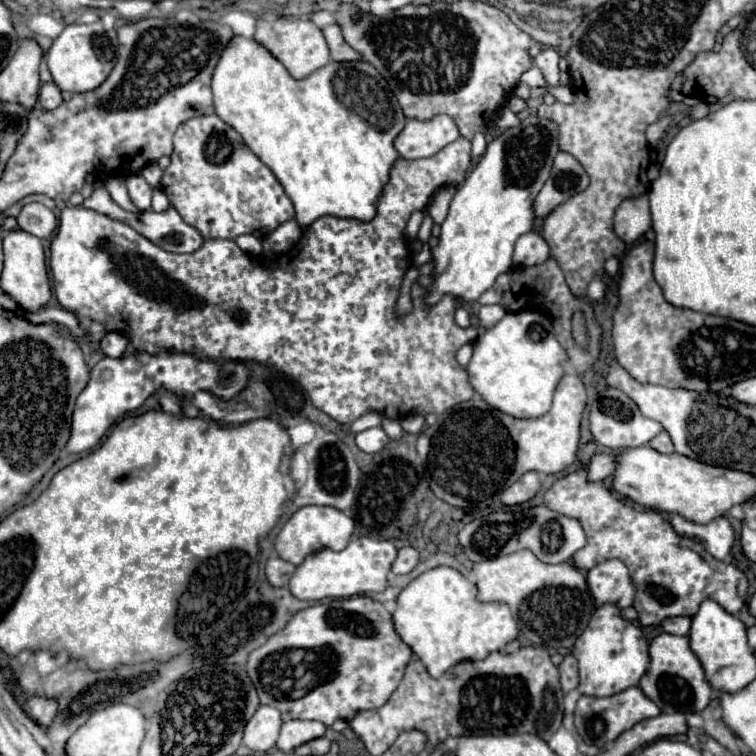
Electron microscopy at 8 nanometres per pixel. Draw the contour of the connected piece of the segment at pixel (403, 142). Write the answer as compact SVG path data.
M437 115L433 117L431 121L415 121L415 119L409 119L403 133L395 139L395 149L399 151L399 155L403 159L423 159L423 157L433 157L437 151L441 151L445 145L453 143L455 139L459 139L459 131L453 123L453 119L449 119L447 115Z

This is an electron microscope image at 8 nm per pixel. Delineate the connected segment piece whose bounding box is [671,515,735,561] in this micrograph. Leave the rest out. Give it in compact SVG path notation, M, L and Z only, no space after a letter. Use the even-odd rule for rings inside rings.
M673 515L671 525L677 535L699 541L719 561L723 561L729 555L731 545L735 541L735 533L725 517L715 517L707 525L695 525L695 523L683 519L681 515Z

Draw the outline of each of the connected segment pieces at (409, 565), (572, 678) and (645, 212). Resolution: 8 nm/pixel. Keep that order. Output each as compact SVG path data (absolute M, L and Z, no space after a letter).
M401 547L397 553L397 559L391 565L391 571L395 575L405 575L413 571L413 567L419 563L419 553L413 547Z
M565 655L563 663L559 665L559 677L561 677L561 687L565 693L577 689L579 675L577 675L577 659L573 655Z
M647 197L627 199L615 211L615 233L627 245L635 243L651 227L651 213Z

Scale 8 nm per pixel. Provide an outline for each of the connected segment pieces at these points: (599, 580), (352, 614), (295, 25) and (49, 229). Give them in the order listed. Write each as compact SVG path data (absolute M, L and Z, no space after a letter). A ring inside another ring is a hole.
M609 559L593 567L587 573L587 585L595 599L595 607L613 603L623 609L633 603L633 583L627 567L619 559Z
M361 595L361 597L343 599L343 601L335 599L327 605L319 603L319 605L299 611L297 615L293 615L293 619L287 623L285 629L281 629L277 635L271 635L263 647L255 649L249 655L245 669L249 671L249 677L253 679L253 683L257 685L261 705L277 707L281 711L283 721L311 719L311 721L321 721L327 727L331 727L337 719L351 721L363 709L379 709L401 683L405 667L411 661L411 657L413 657L413 651L397 635L391 613L387 613L381 603ZM321 657L335 657L335 659L331 659L331 661L335 661L333 679L315 687L303 699L293 699L291 693L295 689L295 663L303 663L305 669L307 669L307 663L311 663L309 667L319 669Z
M259 19L253 39L259 45L263 45L275 59L279 59L285 65L285 69L291 73L291 77L295 79L305 79L313 71L329 63L329 49L327 49L325 37L321 35L321 29L313 25L309 19L293 19L293 21L291 19L273 19L273 21Z
M27 203L21 207L21 211L17 215L17 225L19 225L19 229L23 229L39 239L47 239L55 231L57 219L55 219L53 211L47 209L45 205Z

